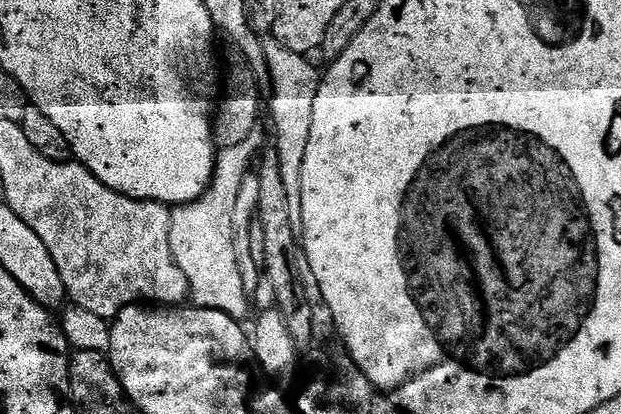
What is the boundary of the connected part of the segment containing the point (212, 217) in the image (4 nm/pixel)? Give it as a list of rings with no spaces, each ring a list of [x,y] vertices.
[[[254,138],[240,142],[240,146],[221,149],[214,161],[214,177],[210,179],[206,193],[190,204],[177,205],[170,214],[172,254],[180,270],[184,270],[184,278],[188,278],[189,299],[197,307],[220,310],[239,322],[245,321],[250,296],[244,290],[236,261],[232,215],[240,182],[244,182],[251,171],[259,152],[260,147]]]

